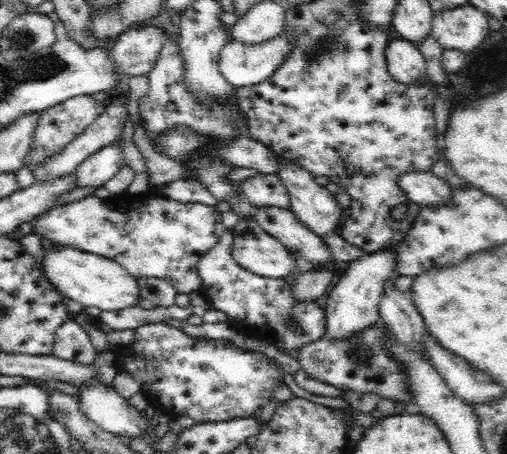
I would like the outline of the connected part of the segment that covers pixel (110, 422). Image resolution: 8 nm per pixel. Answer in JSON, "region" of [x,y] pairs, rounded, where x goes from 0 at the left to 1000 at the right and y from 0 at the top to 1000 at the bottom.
{"region":[[[183,835],[152,855],[156,868],[148,879],[156,883],[156,905],[195,945],[254,965],[294,956],[282,910],[254,890],[221,850]]]}

